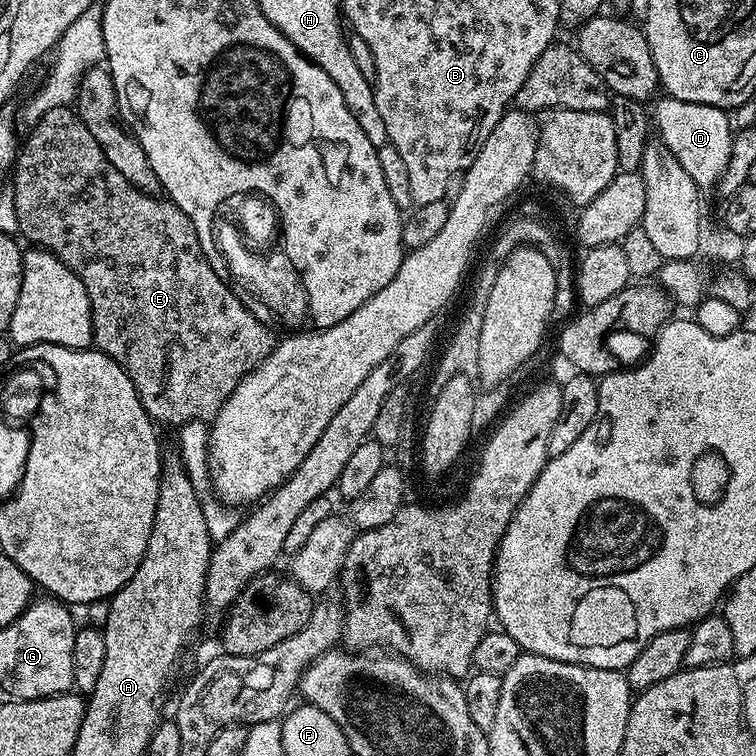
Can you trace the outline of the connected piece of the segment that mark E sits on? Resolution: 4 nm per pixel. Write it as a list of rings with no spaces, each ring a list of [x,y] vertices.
[[[71,107],[55,108],[46,110],[42,118],[31,125],[28,137],[23,137],[19,145],[14,167],[10,172],[12,182],[12,212],[16,215],[16,224],[20,227],[19,235],[29,241],[32,246],[39,246],[55,256],[66,265],[71,272],[78,274],[82,286],[86,286],[86,294],[90,298],[92,307],[92,338],[95,347],[104,352],[111,360],[118,362],[122,370],[134,382],[138,390],[138,398],[143,402],[144,409],[148,411],[148,417],[157,425],[174,424],[181,426],[192,420],[211,421],[218,414],[218,410],[230,398],[230,394],[238,386],[238,382],[264,361],[276,347],[277,337],[272,337],[273,329],[269,325],[258,322],[254,318],[251,307],[245,301],[239,300],[236,293],[228,287],[223,276],[214,267],[213,261],[206,259],[200,245],[198,234],[194,230],[194,222],[182,214],[182,210],[176,207],[167,198],[147,196],[142,190],[138,190],[110,162],[106,162],[106,154],[102,154],[102,146],[94,142],[94,134],[86,130],[86,126],[80,121],[79,116]]]

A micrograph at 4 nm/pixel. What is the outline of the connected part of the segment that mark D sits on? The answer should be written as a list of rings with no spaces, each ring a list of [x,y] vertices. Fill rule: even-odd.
[[[669,95],[659,97],[653,106],[652,120],[655,129],[657,126],[660,132],[661,143],[678,158],[679,164],[696,185],[702,190],[713,189],[725,172],[732,149],[734,128],[730,126],[727,111],[704,103],[682,102]]]

